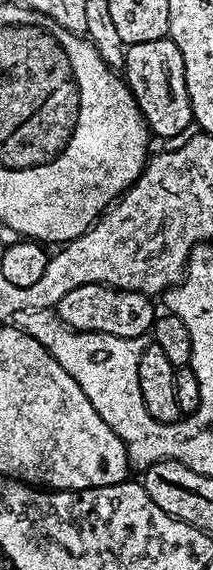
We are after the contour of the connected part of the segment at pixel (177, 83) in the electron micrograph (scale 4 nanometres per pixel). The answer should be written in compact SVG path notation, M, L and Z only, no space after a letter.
M164 36L152 43L129 46L125 55L124 80L151 134L155 138L181 138L187 132L185 129L194 125L194 116L192 103L188 99L188 87L184 83L184 59L180 55L180 47L176 47L169 36Z

